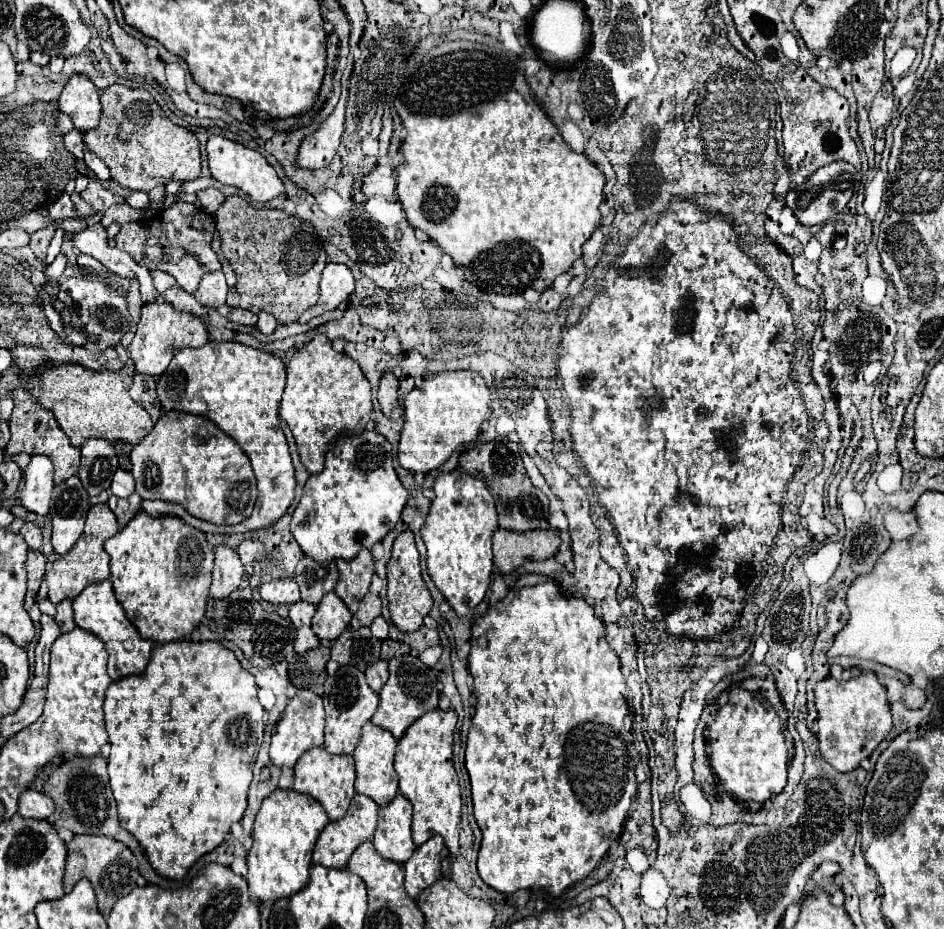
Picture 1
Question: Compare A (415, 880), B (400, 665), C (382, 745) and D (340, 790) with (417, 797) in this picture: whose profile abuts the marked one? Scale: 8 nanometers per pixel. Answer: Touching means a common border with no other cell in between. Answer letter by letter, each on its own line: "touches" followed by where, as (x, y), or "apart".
A: touches (431, 837)
B: touches (416, 720)
C: touches (394, 766)
D: apart

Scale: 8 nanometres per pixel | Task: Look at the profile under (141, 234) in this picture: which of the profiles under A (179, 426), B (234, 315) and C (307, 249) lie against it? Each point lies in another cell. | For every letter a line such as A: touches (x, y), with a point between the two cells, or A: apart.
A: apart
B: apart
C: touches (214, 221)

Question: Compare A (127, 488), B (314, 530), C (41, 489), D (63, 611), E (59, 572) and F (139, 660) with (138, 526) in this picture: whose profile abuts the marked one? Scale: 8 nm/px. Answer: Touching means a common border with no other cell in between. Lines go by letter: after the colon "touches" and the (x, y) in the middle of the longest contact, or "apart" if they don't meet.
A: apart
B: apart
C: apart
D: apart
E: touches (107, 553)
F: touches (126, 616)

